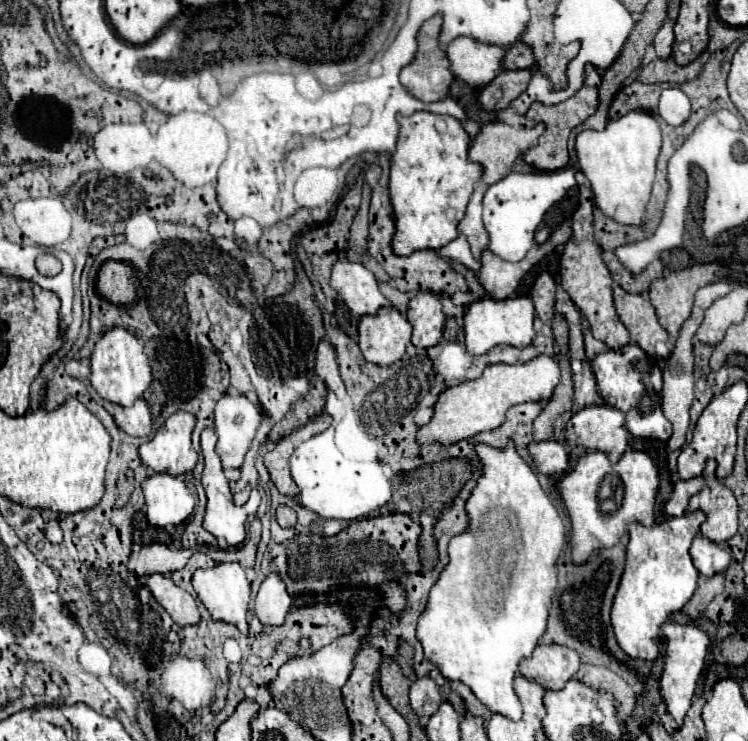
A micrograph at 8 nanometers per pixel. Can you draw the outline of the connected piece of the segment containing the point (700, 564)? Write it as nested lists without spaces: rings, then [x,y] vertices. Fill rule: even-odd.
[[[706,536],[694,538],[690,546],[690,554],[692,554],[694,566],[702,576],[714,576],[716,572],[726,570],[730,564],[730,554],[722,546],[708,540]]]

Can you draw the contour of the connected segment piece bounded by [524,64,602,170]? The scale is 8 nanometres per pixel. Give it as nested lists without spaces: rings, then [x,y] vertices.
[[[588,64],[586,66],[586,82],[584,86],[572,96],[568,98],[566,102],[560,102],[560,104],[552,104],[552,106],[546,106],[542,102],[534,102],[530,112],[528,112],[528,118],[530,120],[540,120],[546,124],[546,132],[540,136],[540,142],[536,148],[528,148],[524,152],[524,160],[538,168],[538,170],[560,170],[560,168],[566,168],[568,164],[568,136],[572,132],[572,128],[580,122],[584,122],[588,116],[592,116],[596,110],[598,110],[598,88],[600,88],[600,82],[602,82],[602,76],[598,72],[596,66]]]

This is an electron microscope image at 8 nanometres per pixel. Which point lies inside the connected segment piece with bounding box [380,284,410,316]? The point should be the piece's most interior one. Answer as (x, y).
(399, 300)

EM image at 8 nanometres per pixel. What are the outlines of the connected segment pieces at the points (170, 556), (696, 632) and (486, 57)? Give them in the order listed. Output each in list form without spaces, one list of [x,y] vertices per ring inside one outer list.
[[[151,543],[142,546],[142,550],[130,556],[127,568],[137,576],[150,576],[154,572],[168,574],[176,572],[186,566],[188,558],[192,556],[192,550],[176,549],[172,545]]]
[[[666,622],[662,624],[662,634],[666,638],[666,664],[660,680],[660,690],[664,696],[664,702],[668,706],[668,712],[674,716],[678,724],[682,724],[682,718],[686,716],[692,696],[698,686],[698,678],[704,670],[710,638],[704,630],[692,624],[676,624],[676,622]]]
[[[460,36],[448,44],[446,54],[456,78],[470,86],[486,86],[502,70],[508,46],[484,44],[468,36]]]

